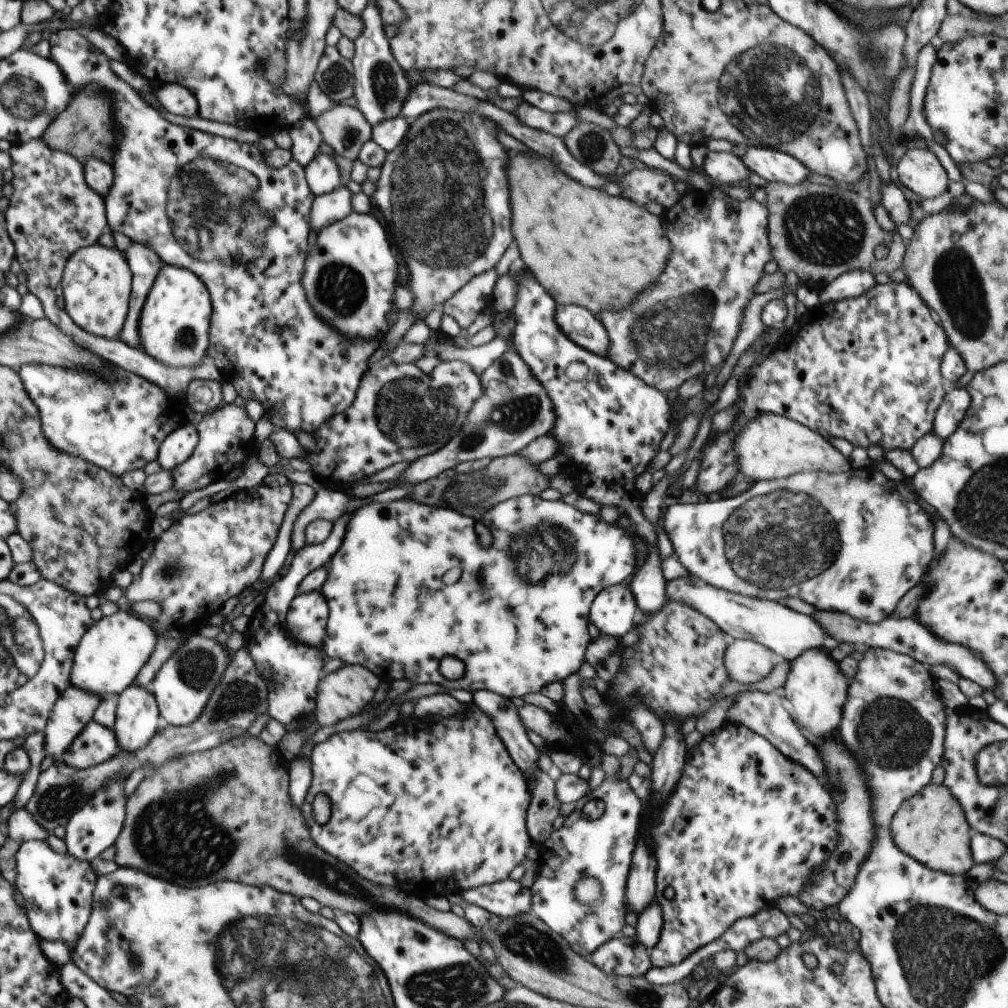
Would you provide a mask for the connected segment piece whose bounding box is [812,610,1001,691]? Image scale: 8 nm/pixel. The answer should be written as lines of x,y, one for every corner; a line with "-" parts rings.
818,611
812,616
838,643
852,643
858,646
866,645
887,649
914,658
917,662
929,668
931,665
944,665
956,671
960,677
973,680
984,691
994,691
999,684
997,676
986,665
979,653
966,646
941,640
925,625
912,617
889,617
880,623
860,623
849,615
837,611

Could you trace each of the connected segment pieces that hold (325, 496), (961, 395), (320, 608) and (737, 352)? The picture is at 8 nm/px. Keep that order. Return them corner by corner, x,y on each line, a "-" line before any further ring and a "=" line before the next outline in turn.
320,487
312,503
304,508
294,524
292,534
292,549
298,551
305,544
304,530
316,520
336,521
348,510
351,496
348,490
332,491
=
966,388
947,389
933,421
933,432
943,442
959,428
970,407
970,402
971,397
=
320,590
299,593
290,604
287,613
287,630
289,635
303,644
315,647
324,660
321,645
325,638
329,609
=
782,288
761,293
760,295
757,294
750,300
745,310
741,330
738,333
734,345
731,347
730,354
726,358
726,361
724,361
716,377
716,386
722,386
727,382
742,354
744,354
763,333
764,323
762,323
762,310
764,306
772,300
784,299
785,295
786,291

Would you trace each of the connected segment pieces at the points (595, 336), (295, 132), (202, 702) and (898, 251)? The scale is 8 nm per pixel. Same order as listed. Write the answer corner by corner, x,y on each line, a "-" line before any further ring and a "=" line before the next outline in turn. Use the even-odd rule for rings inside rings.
556,306
555,324
577,346
586,351
605,356
609,339
598,316
580,306
=
312,119
300,120
289,130
292,147
289,152
302,167
306,167
318,154
318,149
323,142
321,133
=
191,634
152,680
152,694
160,708
161,721
165,724
187,726
205,711
209,697
220,683
224,675
222,672
228,664
224,648
214,640
200,634
=
803,181
798,185
768,183
766,186
769,212
769,244
772,259
778,263
779,270
785,274
795,272
800,284
805,284
817,291
828,285
843,273
859,269
872,275
885,273
890,275
894,270
903,266
906,251
906,241
898,232
892,234
884,231
875,220
868,197
864,193
856,193
847,187
838,188
838,184
811,184

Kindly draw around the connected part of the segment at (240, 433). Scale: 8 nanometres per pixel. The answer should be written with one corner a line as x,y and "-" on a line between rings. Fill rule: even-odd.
234,403
220,406
211,413
207,413
200,424
197,426
197,433
200,434
196,451
181,466
171,471
174,478
174,487
172,490
198,491
205,488
210,482
216,482
225,479
230,470
244,466
246,456
258,454
258,444
254,440
254,422
246,416
244,406
234,406

